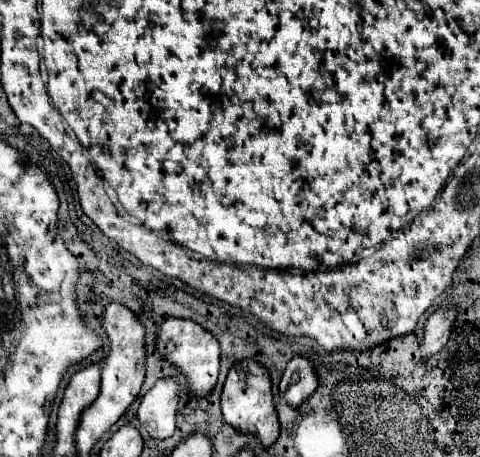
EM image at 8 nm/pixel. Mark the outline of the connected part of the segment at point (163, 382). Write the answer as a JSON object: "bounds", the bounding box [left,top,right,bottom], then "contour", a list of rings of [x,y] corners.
{"bounds":[137,377,181,439],"contour":[[[171,377],[159,379],[143,397],[137,417],[153,439],[167,439],[175,431],[181,385]]]}

